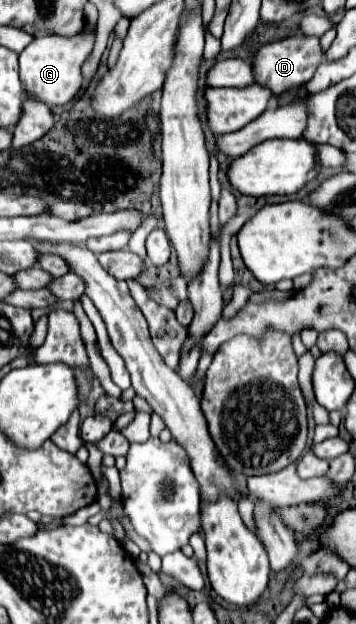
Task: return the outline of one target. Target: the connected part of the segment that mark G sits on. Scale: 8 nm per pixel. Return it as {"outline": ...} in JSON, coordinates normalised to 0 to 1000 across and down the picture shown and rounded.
{"outline":[[[126,58],[126,61],[98,61],[53,87],[59,131],[65,131],[70,147],[81,154],[93,154],[104,163],[132,167],[138,173],[188,167],[222,147],[222,141],[233,135],[228,106],[244,96],[244,90],[256,87],[261,67],[267,67],[261,58],[205,58],[205,61]]]}

